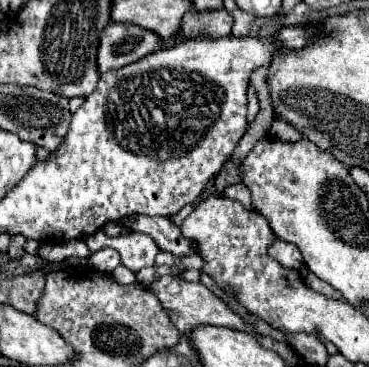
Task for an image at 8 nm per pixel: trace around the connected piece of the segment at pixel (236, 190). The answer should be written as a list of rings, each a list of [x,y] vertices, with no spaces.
[[[232,184],[224,190],[224,196],[228,196],[230,200],[238,200],[242,206],[250,208],[250,192],[244,184]]]

